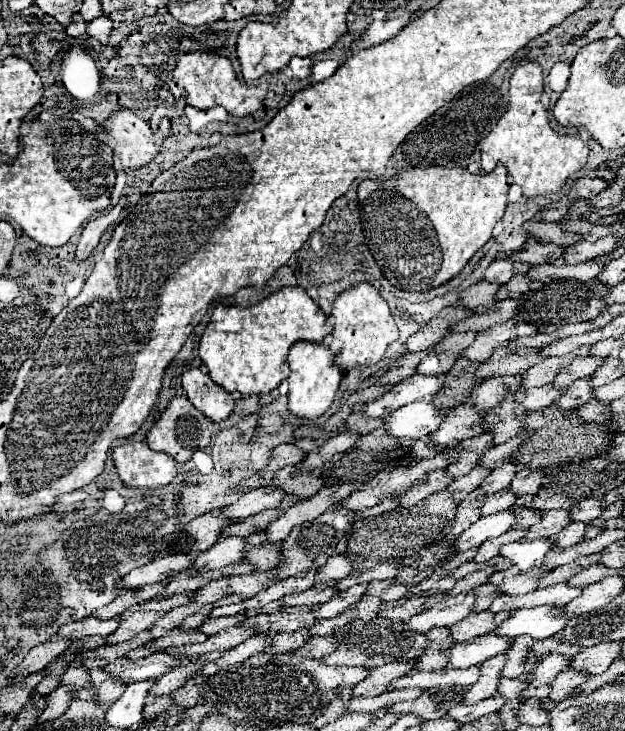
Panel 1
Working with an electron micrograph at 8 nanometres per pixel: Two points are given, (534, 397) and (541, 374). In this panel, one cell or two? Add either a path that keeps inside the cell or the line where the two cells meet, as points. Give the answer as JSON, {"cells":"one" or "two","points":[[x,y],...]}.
{"cells":"two","points":[[520,390],[529,388],[541,388],[541,386],[547,386],[547,384],[552,385]]}

